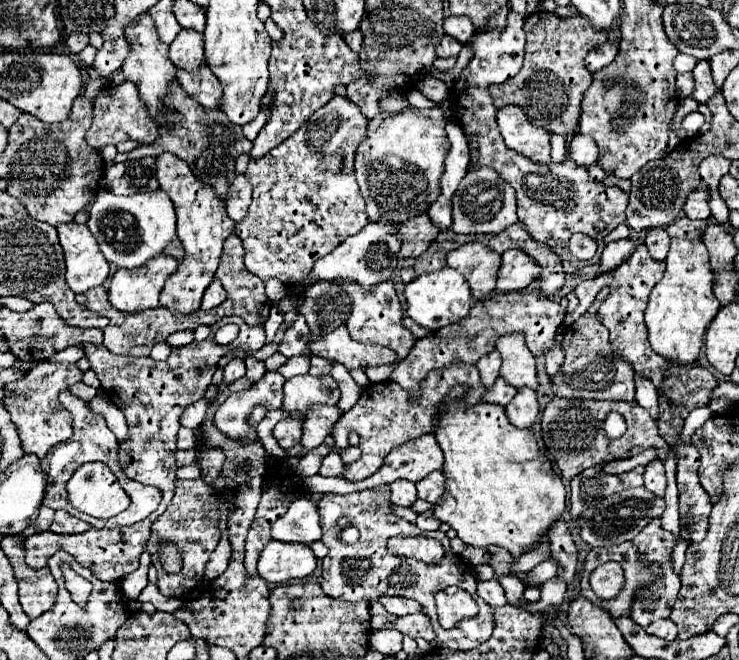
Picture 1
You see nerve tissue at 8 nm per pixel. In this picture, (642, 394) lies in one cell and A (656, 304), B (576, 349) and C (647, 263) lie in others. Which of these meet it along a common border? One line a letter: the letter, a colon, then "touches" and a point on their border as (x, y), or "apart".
A: apart
B: touches (634, 386)
C: touches (648, 378)

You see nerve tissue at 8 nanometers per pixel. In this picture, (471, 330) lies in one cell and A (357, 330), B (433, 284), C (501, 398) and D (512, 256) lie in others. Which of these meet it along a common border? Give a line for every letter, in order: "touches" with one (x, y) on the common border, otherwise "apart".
A: touches (409, 352)
B: touches (455, 321)
C: apart
D: touches (512, 291)

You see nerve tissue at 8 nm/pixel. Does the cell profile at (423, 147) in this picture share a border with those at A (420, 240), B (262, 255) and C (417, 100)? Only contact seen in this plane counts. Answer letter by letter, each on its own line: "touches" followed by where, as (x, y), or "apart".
A: touches (412, 217)
B: touches (355, 175)
C: touches (422, 108)

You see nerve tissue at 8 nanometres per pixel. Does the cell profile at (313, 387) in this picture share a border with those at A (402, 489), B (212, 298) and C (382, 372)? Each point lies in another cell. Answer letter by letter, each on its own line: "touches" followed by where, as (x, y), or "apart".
A: apart
B: apart
C: apart

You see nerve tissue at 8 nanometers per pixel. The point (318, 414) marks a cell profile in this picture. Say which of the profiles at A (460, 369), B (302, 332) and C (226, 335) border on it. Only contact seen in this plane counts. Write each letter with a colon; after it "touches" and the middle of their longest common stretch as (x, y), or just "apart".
A: touches (334, 424)
B: apart
C: apart

